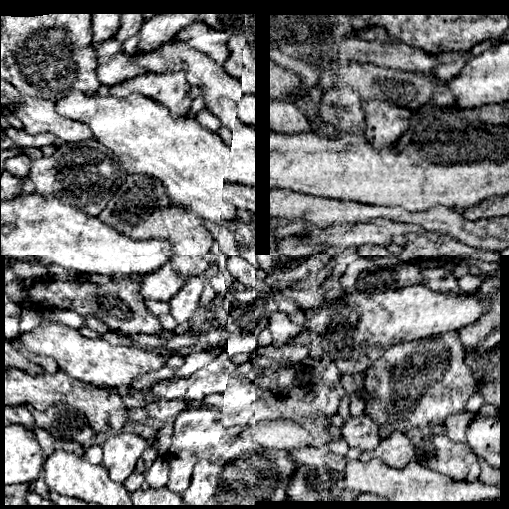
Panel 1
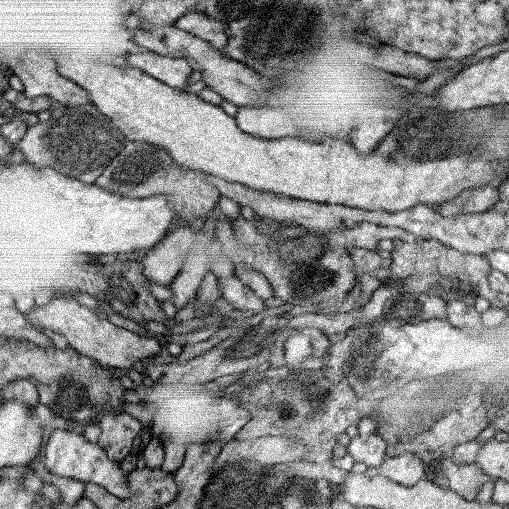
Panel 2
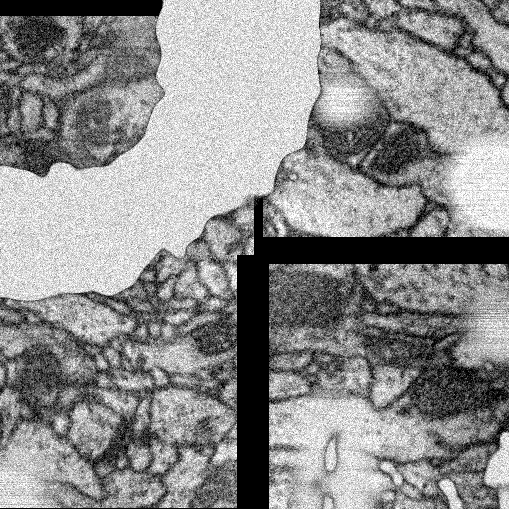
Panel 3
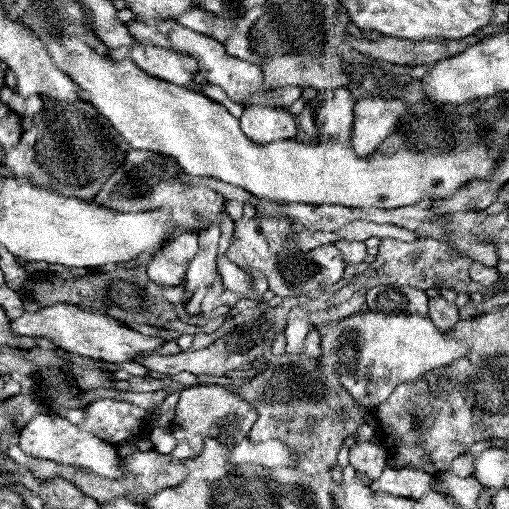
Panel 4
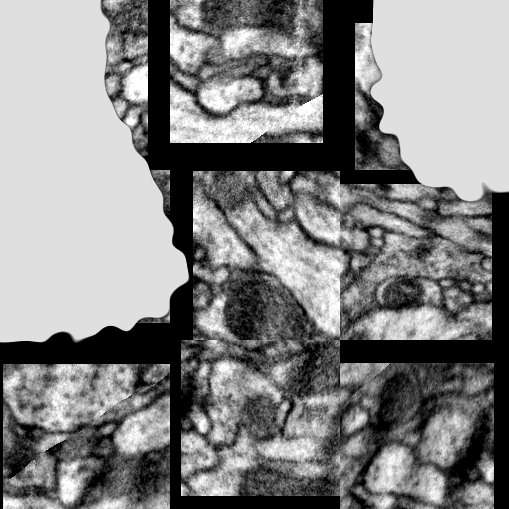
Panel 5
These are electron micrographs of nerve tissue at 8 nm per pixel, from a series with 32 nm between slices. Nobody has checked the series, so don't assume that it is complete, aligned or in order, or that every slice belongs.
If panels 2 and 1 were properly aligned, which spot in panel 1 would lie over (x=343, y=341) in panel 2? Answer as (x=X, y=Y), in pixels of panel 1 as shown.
(x=317, y=315)

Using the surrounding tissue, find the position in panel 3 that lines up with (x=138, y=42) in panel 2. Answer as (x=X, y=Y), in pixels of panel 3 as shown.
(x=407, y=3)

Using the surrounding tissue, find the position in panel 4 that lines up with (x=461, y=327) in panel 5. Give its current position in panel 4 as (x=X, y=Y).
(x=450, y=349)

